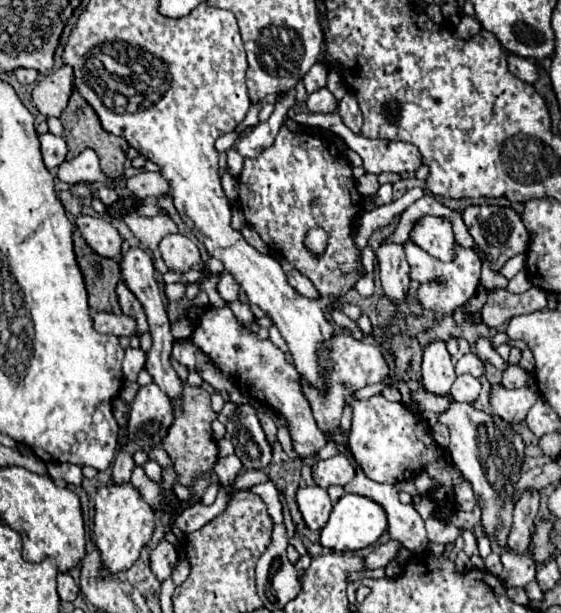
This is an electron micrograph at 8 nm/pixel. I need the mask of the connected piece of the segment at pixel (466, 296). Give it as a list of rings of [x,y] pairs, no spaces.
[[[408,242],[406,244],[406,258],[408,258],[408,264],[410,264],[410,278],[420,282],[418,304],[422,304],[424,310],[430,310],[438,316],[440,314],[450,314],[454,308],[464,306],[470,298],[476,296],[478,286],[480,286],[482,262],[480,262],[480,258],[474,250],[464,248],[456,242],[454,244],[454,260],[440,262],[440,260],[434,260],[434,256],[424,252],[416,244]]]

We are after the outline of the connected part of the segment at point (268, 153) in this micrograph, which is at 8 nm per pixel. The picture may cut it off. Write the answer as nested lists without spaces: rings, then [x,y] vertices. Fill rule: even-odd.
[[[282,126],[270,148],[266,148],[254,160],[244,160],[244,168],[238,176],[238,198],[246,222],[254,226],[254,230],[270,248],[280,252],[300,274],[310,278],[310,282],[318,288],[322,296],[344,296],[366,274],[360,262],[360,248],[354,244],[354,228],[358,216],[364,210],[364,198],[356,188],[348,158],[342,156],[342,152],[332,142],[326,142],[318,136],[310,136],[306,132],[292,132],[288,126]],[[316,226],[324,228],[330,234],[328,248],[320,258],[314,258],[302,244],[306,232]]]

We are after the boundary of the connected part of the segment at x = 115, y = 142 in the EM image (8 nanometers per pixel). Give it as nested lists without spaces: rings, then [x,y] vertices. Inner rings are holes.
[[[74,90],[74,94],[70,96],[70,102],[68,106],[64,108],[64,112],[60,114],[60,122],[64,126],[64,132],[62,132],[62,138],[66,140],[68,144],[68,160],[74,160],[84,148],[92,148],[98,158],[100,158],[100,168],[102,172],[108,176],[108,178],[120,178],[124,174],[124,164],[128,160],[128,142],[124,138],[118,138],[118,136],[112,136],[108,134],[100,120],[98,120],[98,114],[94,112],[94,108]]]

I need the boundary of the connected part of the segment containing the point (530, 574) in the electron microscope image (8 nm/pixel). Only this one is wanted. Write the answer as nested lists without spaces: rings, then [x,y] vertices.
[[[504,552],[502,554],[502,564],[504,564],[504,570],[502,570],[502,574],[498,578],[502,580],[504,586],[526,588],[536,576],[536,564],[526,554]]]

